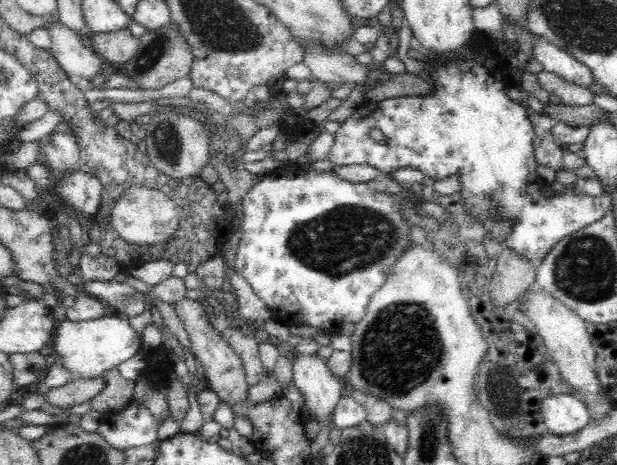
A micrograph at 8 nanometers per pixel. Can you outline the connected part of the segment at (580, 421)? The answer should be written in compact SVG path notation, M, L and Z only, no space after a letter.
M568 392L544 398L540 406L540 415L546 430L554 436L570 436L587 427L590 413L582 401Z

